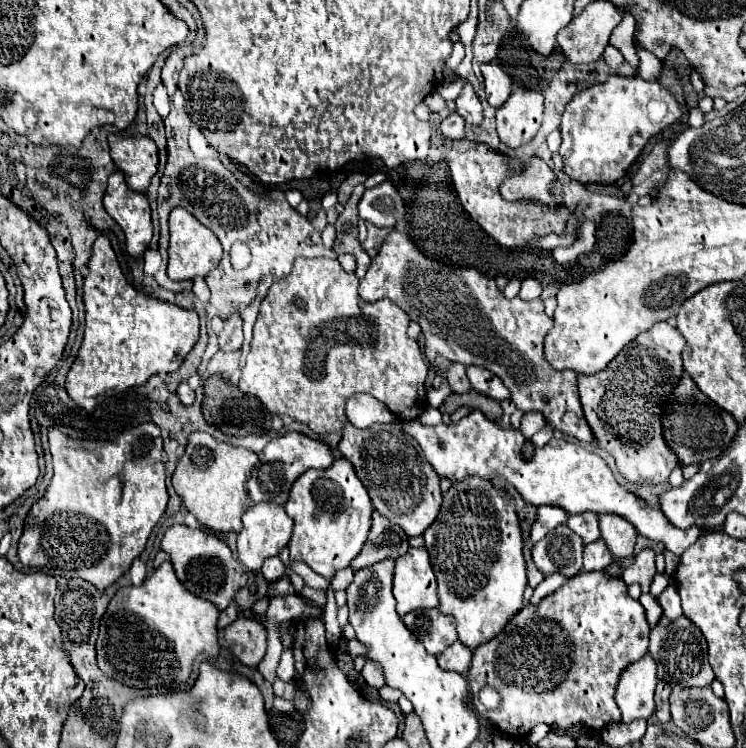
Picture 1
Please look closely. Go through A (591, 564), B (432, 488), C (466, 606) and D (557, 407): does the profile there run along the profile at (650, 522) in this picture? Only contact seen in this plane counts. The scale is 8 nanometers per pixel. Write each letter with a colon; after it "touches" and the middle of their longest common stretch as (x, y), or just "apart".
A: apart
B: touches (421, 450)
C: touches (472, 475)
D: touches (576, 441)

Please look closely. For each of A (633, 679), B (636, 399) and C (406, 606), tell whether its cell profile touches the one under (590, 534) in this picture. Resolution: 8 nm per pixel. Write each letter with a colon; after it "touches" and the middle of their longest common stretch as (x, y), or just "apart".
A: apart
B: apart
C: apart

